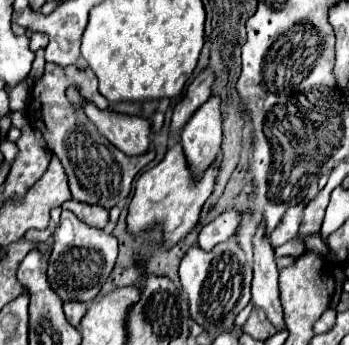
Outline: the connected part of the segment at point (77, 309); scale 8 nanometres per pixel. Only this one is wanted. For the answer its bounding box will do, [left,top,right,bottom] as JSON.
[64,302,86,326]

